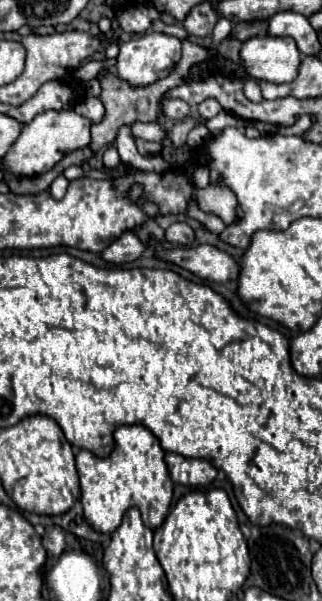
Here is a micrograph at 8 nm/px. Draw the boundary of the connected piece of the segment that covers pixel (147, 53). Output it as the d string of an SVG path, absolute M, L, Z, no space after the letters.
M147 32L143 36L135 36L119 46L117 62L115 62L115 74L129 82L133 88L137 86L149 86L159 78L165 78L181 60L181 40L175 36L159 34L159 32Z

